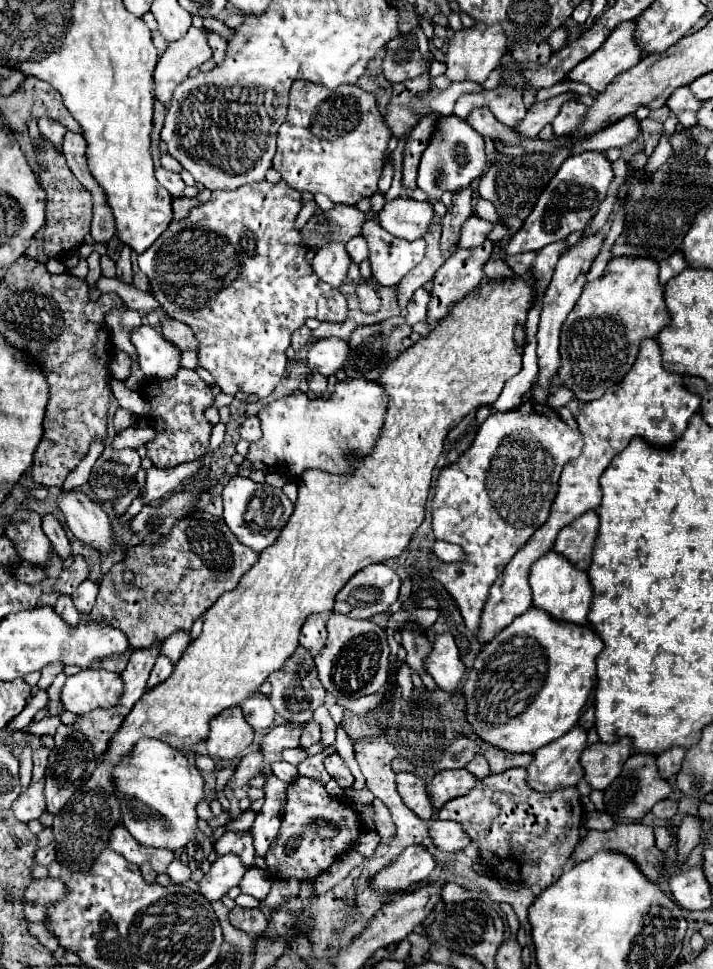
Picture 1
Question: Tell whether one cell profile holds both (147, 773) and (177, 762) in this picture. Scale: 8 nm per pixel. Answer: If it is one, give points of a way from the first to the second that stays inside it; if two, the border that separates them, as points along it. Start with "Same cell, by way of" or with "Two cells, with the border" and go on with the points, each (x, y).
Same cell, by way of (171, 765)

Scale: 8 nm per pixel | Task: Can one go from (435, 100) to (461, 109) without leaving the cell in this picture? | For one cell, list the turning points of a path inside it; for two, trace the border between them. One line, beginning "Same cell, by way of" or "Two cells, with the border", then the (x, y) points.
Two cells, with the border (453, 113), (455, 103), (457, 103), (457, 101), (463, 95), (471, 93), (482, 93), (486, 92), (487, 89)

